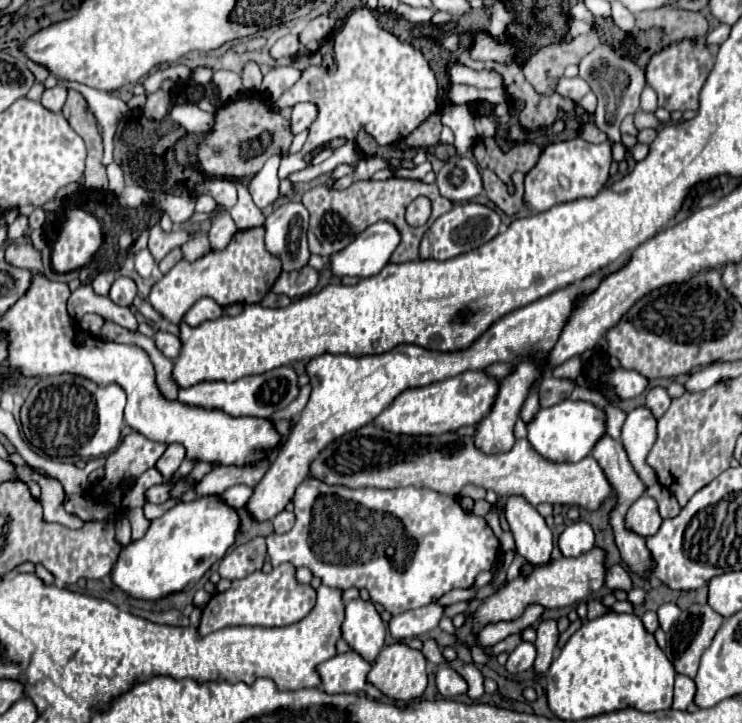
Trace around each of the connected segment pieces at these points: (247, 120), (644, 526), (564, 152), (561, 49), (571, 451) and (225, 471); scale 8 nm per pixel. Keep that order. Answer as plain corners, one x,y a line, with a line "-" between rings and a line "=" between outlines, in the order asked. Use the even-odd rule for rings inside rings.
250,92
238,100
226,104
216,112
216,122
198,146
198,162
206,174
224,176
224,178
250,178
254,176
272,154
286,156
292,142
292,132
288,120
284,120
268,102
264,102
256,92
-
244,146
248,152
244,152
-
214,148
222,148
220,156
214,156
=
640,496
632,508
628,510
628,528
632,528
640,536
656,534
662,524
662,516
658,512
658,502
650,496
=
580,136
568,142
556,142
542,150
538,164
526,174
524,180
524,204
530,210
544,212
556,204
596,196
610,178
610,142
590,144
=
592,30
588,34
576,36
566,42
542,46
534,56
530,56
522,68
526,80
540,94
552,94
554,82
564,74
564,68
578,64
584,54
588,54
598,44
598,34
=
564,400
556,406
542,408
536,420
528,424
528,442
532,448
554,462
580,462
586,458
596,442
606,434
606,410
582,400
=
260,464
260,468
214,468
198,484
194,484
194,492
198,496
208,496
222,494
236,484
256,486
262,480
266,468
268,464

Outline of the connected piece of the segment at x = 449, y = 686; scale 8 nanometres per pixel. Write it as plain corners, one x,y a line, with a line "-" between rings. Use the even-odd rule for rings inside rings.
438,666
436,668
436,686
438,686
438,690
444,698
466,694
466,688
468,688
464,678
448,666

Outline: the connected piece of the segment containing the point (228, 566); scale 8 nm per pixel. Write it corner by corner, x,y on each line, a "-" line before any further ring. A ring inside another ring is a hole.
254,538
242,546
232,548
218,566
218,572
226,580
246,578
248,574
262,570
266,558
266,542
264,538

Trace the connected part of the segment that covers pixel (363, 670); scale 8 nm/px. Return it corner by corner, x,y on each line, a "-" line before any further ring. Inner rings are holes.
354,650
346,652
346,654
338,654
332,660
326,660
324,664
320,664
322,688
328,694
364,692
369,698
379,699
381,695
383,697
383,694
366,678
370,668
372,668
372,664

